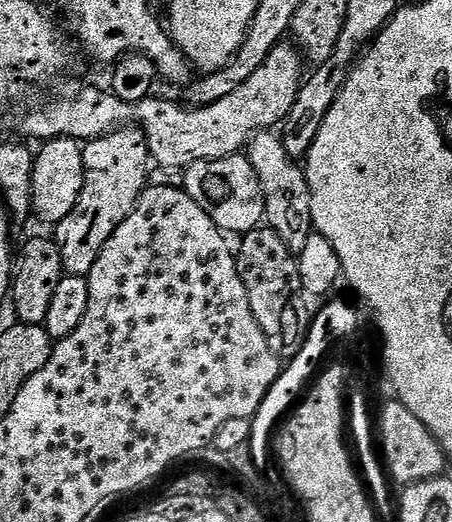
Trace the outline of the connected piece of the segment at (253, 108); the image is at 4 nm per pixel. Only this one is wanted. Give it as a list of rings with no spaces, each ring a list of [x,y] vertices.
[[[280,44],[235,92],[205,107],[191,107],[180,101],[168,102],[158,96],[150,96],[132,106],[128,101],[120,102],[115,95],[97,86],[85,86],[74,94],[53,98],[46,106],[37,106],[19,115],[17,126],[26,134],[26,139],[92,140],[110,134],[132,119],[145,134],[149,157],[157,166],[187,168],[196,162],[206,162],[209,158],[225,158],[228,154],[244,151],[254,134],[268,131],[276,122],[277,125],[284,123],[301,91],[301,66],[303,55],[300,49],[293,44]]]

